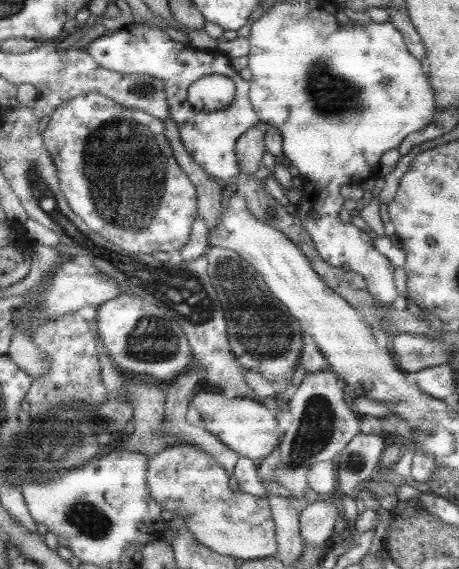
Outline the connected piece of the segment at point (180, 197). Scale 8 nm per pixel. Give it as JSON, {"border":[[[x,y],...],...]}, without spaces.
{"border":[[[84,94],[55,107],[42,132],[43,146],[55,165],[55,175],[70,211],[92,233],[131,254],[180,250],[188,240],[196,214],[193,184],[179,169],[165,137],[165,125],[145,112],[120,107],[101,95]]]}

